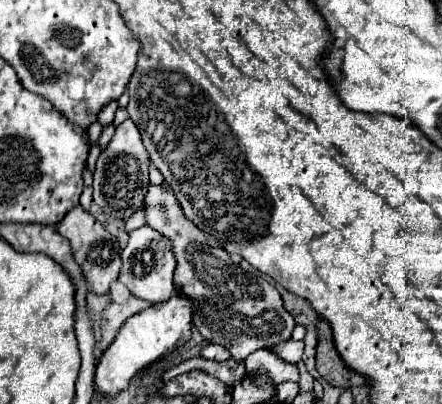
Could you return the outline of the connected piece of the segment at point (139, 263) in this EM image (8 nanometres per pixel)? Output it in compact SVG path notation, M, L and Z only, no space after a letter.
M140 227L132 231L128 245L122 251L122 269L118 281L122 281L132 295L146 299L150 303L162 303L164 299L170 299L176 293L172 275L174 255L170 251L170 245L162 239L162 235L156 235L156 231L150 231L150 227Z

